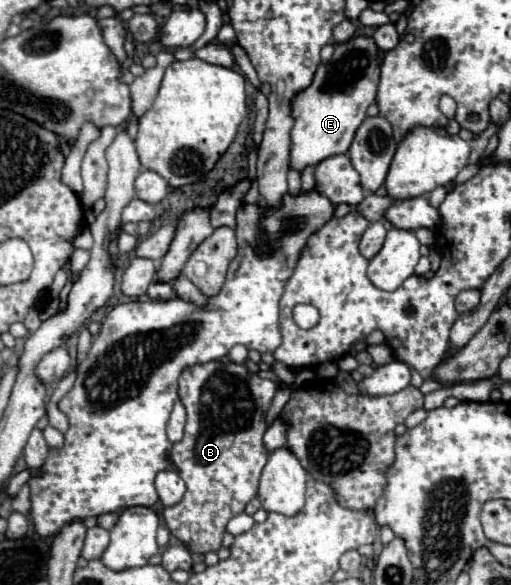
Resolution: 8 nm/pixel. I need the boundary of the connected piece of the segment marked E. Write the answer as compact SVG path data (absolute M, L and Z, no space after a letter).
M359 35L337 43L331 61L321 63L311 85L291 99L291 117L295 119L291 129L291 169L301 173L305 167L315 167L327 157L349 151L355 131L367 117L367 107L375 101L383 55L371 37Z

